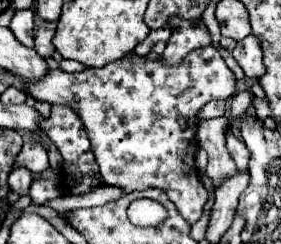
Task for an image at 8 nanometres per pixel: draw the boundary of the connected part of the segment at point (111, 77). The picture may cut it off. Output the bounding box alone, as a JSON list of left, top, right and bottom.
[24,45,236,225]

